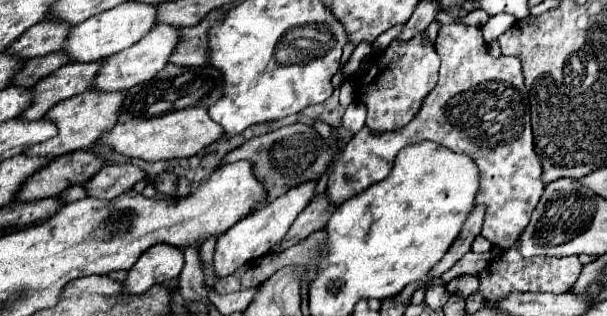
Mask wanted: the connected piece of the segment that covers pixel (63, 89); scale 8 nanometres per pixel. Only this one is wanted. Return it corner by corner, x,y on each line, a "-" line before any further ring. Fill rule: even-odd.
69,62
55,70
53,74
41,78
31,90
33,90
33,106
21,114
27,122
43,118
51,106
55,106
61,100
67,100
75,94
81,94
89,90
91,80
95,78
97,70
103,62
91,62
91,64
77,64

